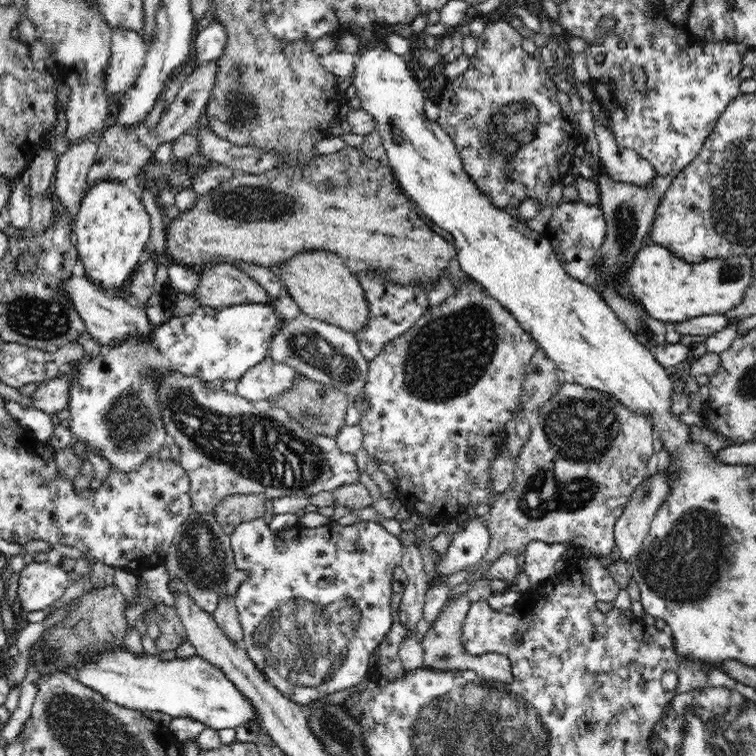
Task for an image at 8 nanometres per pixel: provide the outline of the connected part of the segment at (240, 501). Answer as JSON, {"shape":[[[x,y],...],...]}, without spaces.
{"shape":[[[260,493],[235,494],[215,506],[213,515],[218,524],[238,526],[241,522],[263,518],[266,514],[266,496]]]}

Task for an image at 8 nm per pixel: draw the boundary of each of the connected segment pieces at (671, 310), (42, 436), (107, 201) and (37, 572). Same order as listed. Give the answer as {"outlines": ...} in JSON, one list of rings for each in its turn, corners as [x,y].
{"outlines":[[[[646,243],[619,286],[624,296],[634,298],[652,318],[662,322],[679,323],[702,315],[723,315],[743,301],[747,288],[754,282],[752,259],[750,255],[733,255],[728,259],[688,263],[672,255],[667,247]]],[[[6,401],[4,408],[7,413],[15,418],[22,428],[27,428],[39,441],[47,443],[55,425],[52,423],[52,416],[35,409],[34,407],[23,408],[18,402]]],[[[100,181],[90,186],[78,203],[78,212],[73,220],[74,243],[77,248],[77,257],[82,259],[85,277],[90,277],[96,285],[106,288],[120,288],[126,286],[136,268],[140,265],[140,255],[144,246],[148,244],[151,235],[149,215],[142,200],[130,192],[120,181]]],[[[33,561],[19,572],[17,595],[22,607],[34,612],[52,606],[68,586],[68,573],[60,565]]]]}

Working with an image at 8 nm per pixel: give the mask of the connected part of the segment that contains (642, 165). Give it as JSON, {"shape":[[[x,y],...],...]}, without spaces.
{"shape":[[[595,100],[589,108],[594,115],[594,132],[599,143],[600,169],[612,180],[630,185],[648,186],[656,178],[655,168],[649,160],[642,158],[634,150],[622,148],[617,143],[614,133],[602,125],[600,103]]]}

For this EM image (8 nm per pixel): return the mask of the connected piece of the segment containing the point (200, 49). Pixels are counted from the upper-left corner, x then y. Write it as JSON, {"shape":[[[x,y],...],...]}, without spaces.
{"shape":[[[214,14],[210,25],[200,31],[193,39],[195,62],[197,62],[198,67],[219,59],[225,53],[227,36],[224,25],[219,23]]]}

